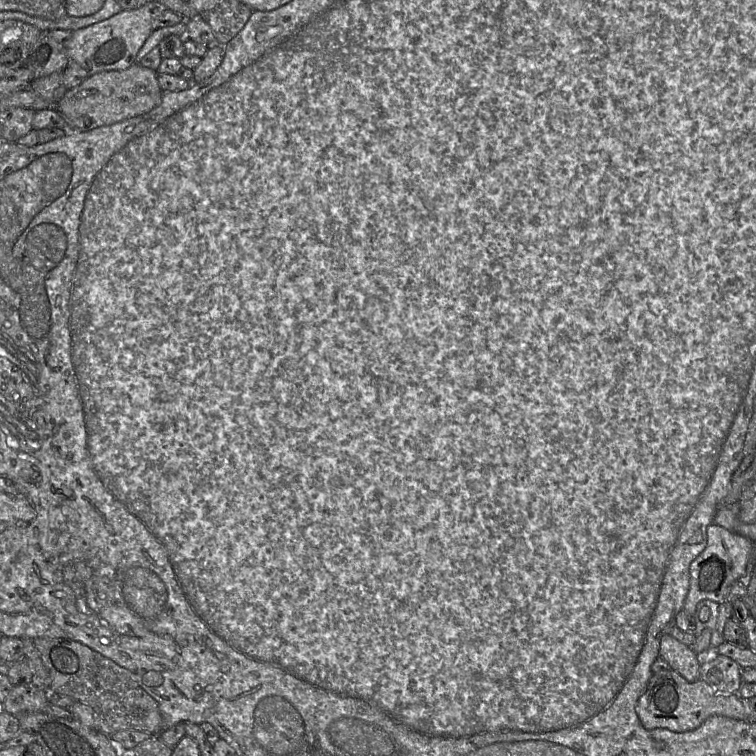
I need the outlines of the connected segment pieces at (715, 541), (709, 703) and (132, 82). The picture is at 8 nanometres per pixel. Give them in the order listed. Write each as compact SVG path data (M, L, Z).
M712 523L707 529L707 546L690 565L690 587L684 602L684 610L693 615L702 600L724 603L732 586L746 574L754 556L754 542L738 533Z
M674 670L652 675L647 689L638 699L636 714L646 730L664 728L674 732L694 730L714 715L737 720L748 719L746 702L740 698L738 693L715 692L703 680L689 682Z
M134 63L124 70L90 75L81 84L68 89L54 107L65 119L69 131L89 131L150 112L161 102L162 92L157 70Z

